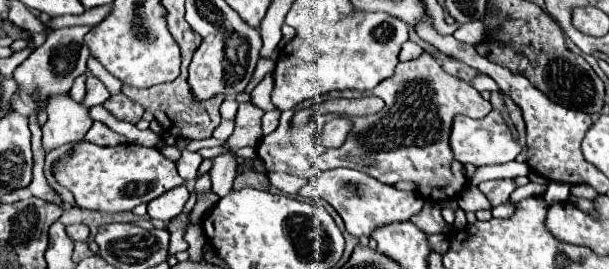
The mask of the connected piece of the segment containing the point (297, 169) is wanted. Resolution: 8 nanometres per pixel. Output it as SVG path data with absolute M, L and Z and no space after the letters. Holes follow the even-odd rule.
M428 53L414 61L398 63L394 75L374 87L372 93L380 95L386 107L376 115L352 119L352 129L344 145L338 149L328 149L320 143L280 141L280 137L276 139L276 131L262 137L258 145L258 157L264 161L266 171L284 171L310 179L326 169L358 167L390 185L398 181L414 181L418 183L418 193L428 201L456 197L468 185L468 179L460 169L456 169L448 145L452 119L458 113L472 119L482 119L492 109L490 101L484 101L472 85L448 75ZM358 157L368 159L370 165L360 165L354 161Z

